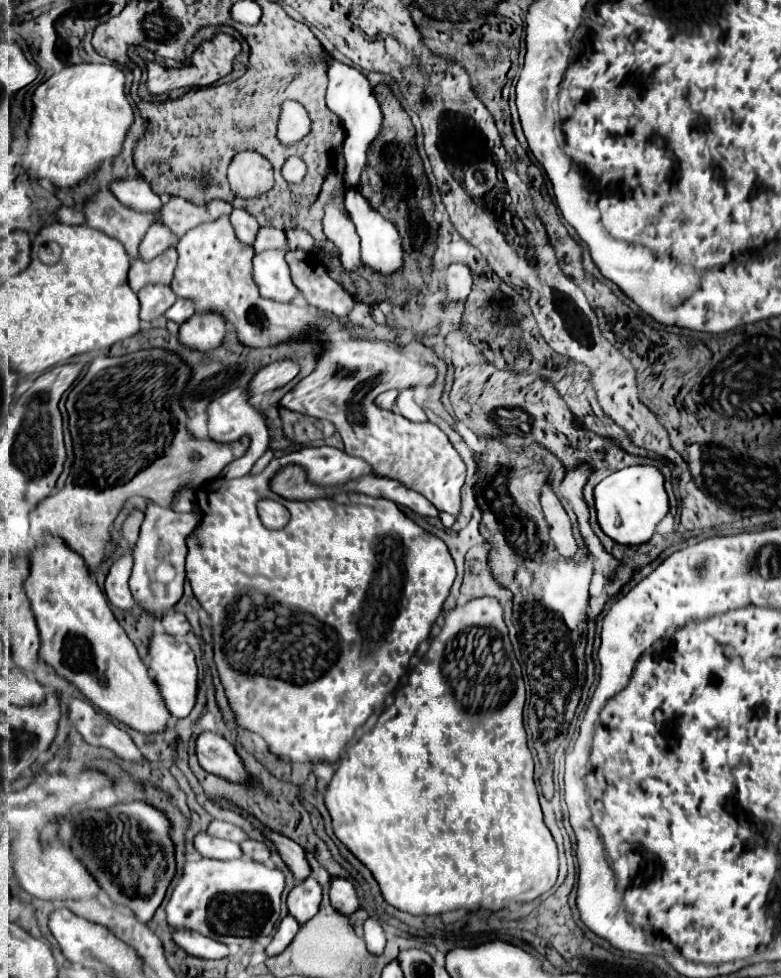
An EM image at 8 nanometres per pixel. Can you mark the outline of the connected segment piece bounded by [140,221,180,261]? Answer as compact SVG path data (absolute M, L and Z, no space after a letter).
M154 221L154 223L150 225L150 229L146 231L144 241L142 241L142 245L140 245L140 257L146 259L146 261L150 261L150 259L154 259L156 255L164 253L166 249L176 247L178 241L180 241L180 237L176 237L162 221Z

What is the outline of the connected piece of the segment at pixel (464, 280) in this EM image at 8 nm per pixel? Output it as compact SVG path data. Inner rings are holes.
M462 263L450 265L446 283L448 283L448 295L446 295L444 303L466 299L468 293L472 291L472 271L470 271L470 267L462 265Z

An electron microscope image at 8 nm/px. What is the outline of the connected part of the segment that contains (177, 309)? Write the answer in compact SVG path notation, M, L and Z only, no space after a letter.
M178 299L176 305L172 305L172 309L168 309L166 319L168 319L168 321L174 321L174 323L178 323L178 325L182 325L182 323L188 321L192 315L194 315L194 311L192 311L192 301Z

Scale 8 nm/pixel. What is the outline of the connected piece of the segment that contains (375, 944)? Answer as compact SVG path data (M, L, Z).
M366 919L366 923L364 923L364 941L366 941L366 947L368 947L370 953L374 953L374 955L382 953L384 945L386 945L386 937L384 937L384 931L378 925L376 919Z

